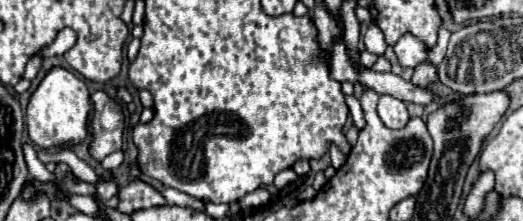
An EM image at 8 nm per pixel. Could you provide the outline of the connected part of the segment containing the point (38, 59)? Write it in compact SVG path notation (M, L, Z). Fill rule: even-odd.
M32 56L30 60L28 60L28 64L26 64L26 72L24 72L24 78L36 78L36 74L40 72L40 68L42 68L42 56Z

